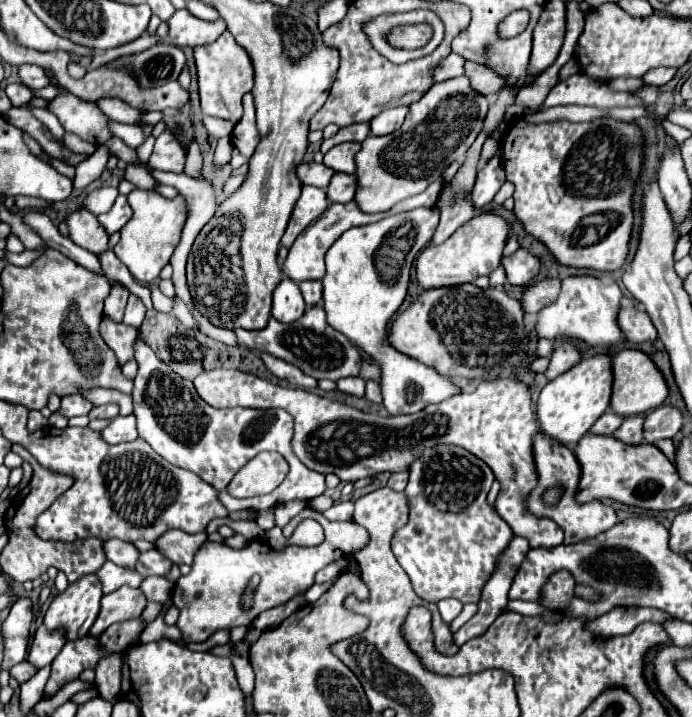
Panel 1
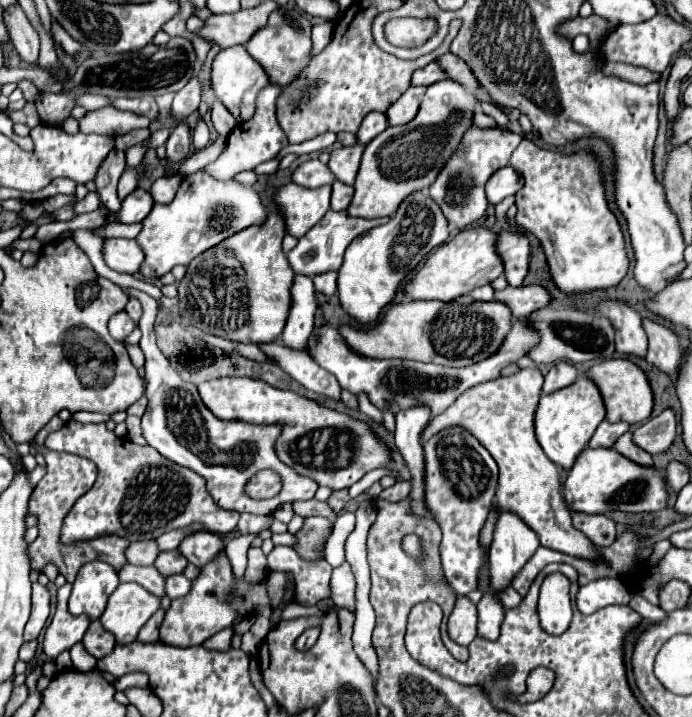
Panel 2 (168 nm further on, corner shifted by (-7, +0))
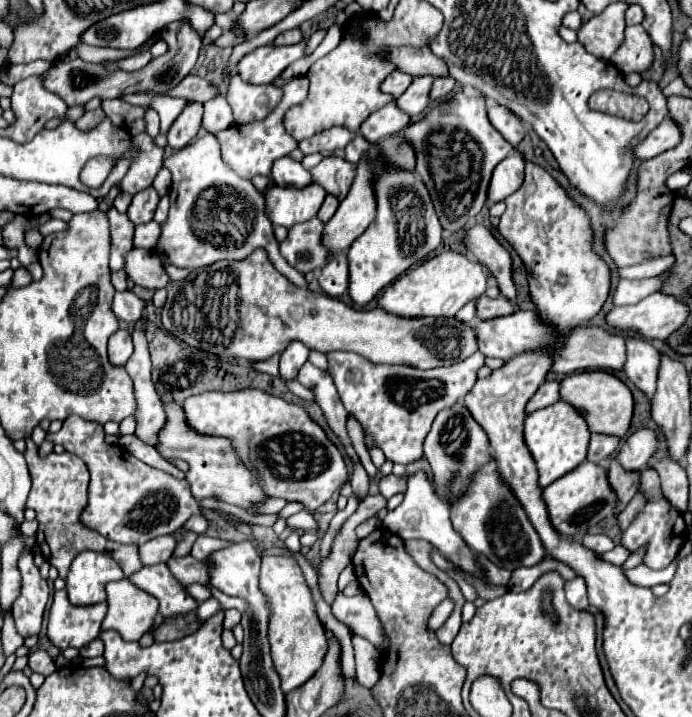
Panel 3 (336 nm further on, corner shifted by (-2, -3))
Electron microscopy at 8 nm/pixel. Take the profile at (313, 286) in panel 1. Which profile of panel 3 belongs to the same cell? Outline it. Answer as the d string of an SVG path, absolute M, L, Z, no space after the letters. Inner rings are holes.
M339 253L337 257L331 257L331 261L319 271L319 287L331 295L339 297L347 291L347 257Z

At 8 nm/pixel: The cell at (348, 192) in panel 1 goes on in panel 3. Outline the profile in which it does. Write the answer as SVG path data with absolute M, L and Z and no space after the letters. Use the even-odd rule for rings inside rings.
M327 195L325 201L323 201L323 205L321 205L321 209L319 209L319 213L317 213L317 217L327 223L335 215L337 207L339 207L339 199L335 195Z

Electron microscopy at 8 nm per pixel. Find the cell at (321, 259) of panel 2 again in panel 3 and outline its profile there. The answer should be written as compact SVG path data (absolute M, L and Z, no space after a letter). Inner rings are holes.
M317 217L291 227L287 239L279 245L285 261L301 273L321 269L329 261L329 249L323 247L325 223Z

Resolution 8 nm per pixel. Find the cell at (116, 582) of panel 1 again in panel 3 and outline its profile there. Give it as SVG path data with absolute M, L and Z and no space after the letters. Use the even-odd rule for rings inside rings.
M165 563L143 567L137 573L129 575L127 579L139 589L151 593L159 601L159 613L163 617L189 613L191 609L197 607L197 601L193 597L187 597L185 587L179 581L175 581Z

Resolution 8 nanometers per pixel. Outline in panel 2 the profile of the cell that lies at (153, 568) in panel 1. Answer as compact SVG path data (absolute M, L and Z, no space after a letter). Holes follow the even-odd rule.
M170 550L170 552L162 552L154 562L154 566L162 576L174 576L184 572L184 568L188 566L188 560L180 554L180 550Z

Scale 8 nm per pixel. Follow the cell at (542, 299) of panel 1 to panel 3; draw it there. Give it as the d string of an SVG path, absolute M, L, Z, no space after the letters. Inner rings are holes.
M481 295L479 303L477 303L477 317L481 321L487 321L487 319L511 315L511 313L515 313L515 309L519 309L519 305L503 295L499 295L497 299L489 299L487 295Z

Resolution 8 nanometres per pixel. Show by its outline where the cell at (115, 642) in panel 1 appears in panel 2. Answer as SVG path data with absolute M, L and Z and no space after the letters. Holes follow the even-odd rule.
M94 620L92 626L88 628L88 632L86 632L82 644L86 646L86 650L88 650L94 658L102 658L104 654L110 654L110 652L112 652L116 640L114 640L112 634L108 634L108 632L100 626L98 620Z

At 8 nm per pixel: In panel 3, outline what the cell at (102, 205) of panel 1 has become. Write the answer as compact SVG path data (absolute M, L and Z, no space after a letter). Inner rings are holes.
M139 133L133 139L133 149L127 153L131 167L121 181L121 191L135 195L153 183L157 171L163 167L163 149L153 143L147 133Z

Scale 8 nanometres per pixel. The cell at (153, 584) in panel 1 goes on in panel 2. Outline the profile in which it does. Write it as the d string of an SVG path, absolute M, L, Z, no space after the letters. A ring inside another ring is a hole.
M176 574L176 576L166 578L166 596L170 600L188 594L188 590L192 590L192 582L184 574Z

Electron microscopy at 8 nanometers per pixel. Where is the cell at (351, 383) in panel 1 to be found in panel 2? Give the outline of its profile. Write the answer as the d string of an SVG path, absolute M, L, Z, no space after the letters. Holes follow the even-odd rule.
M360 394L358 396L358 402L360 402L360 412L364 412L372 422L376 422L376 424L382 424L384 422L382 420L382 412L368 400L366 394Z

